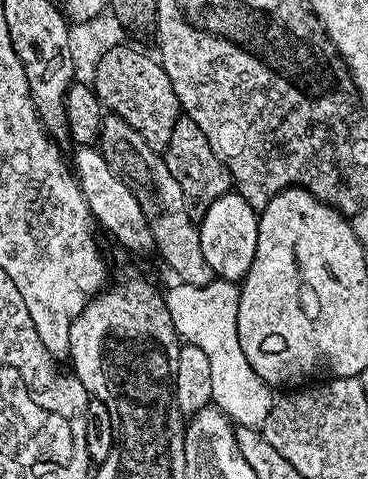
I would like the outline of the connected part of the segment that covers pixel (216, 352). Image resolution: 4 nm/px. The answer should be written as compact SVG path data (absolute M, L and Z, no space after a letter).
M215 278L213 283L204 285L188 285L175 282L170 292L166 291L164 298L168 305L168 313L172 317L172 325L176 333L187 343L200 345L204 354L212 365L212 403L219 407L230 419L231 424L239 427L261 428L262 422L268 417L272 409L275 396L269 383L265 383L261 377L248 365L248 357L244 357L244 349L240 349L240 337L238 336L238 292L237 282L228 279Z

